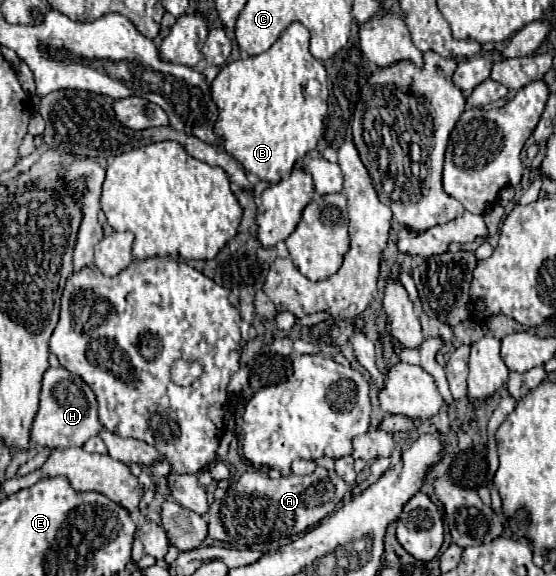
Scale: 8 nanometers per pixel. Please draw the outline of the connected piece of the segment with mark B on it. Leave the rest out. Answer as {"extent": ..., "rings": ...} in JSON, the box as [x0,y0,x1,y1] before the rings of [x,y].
{"extent":[210,23,328,183],"rings":[[[292,23],[268,51],[224,65],[210,85],[218,107],[214,133],[248,173],[266,183],[286,179],[294,163],[316,149],[324,131],[328,76],[322,61],[310,55],[308,41],[308,29]]]}

